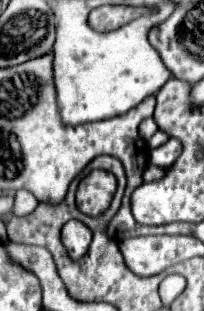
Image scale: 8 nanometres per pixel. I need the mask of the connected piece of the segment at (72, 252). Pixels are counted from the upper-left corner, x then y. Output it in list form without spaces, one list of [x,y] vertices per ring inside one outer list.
[[[70,220],[64,224],[64,232],[62,232],[62,244],[68,250],[68,256],[72,260],[82,258],[88,252],[92,240],[92,232],[88,230],[88,226],[84,226],[78,220]]]

